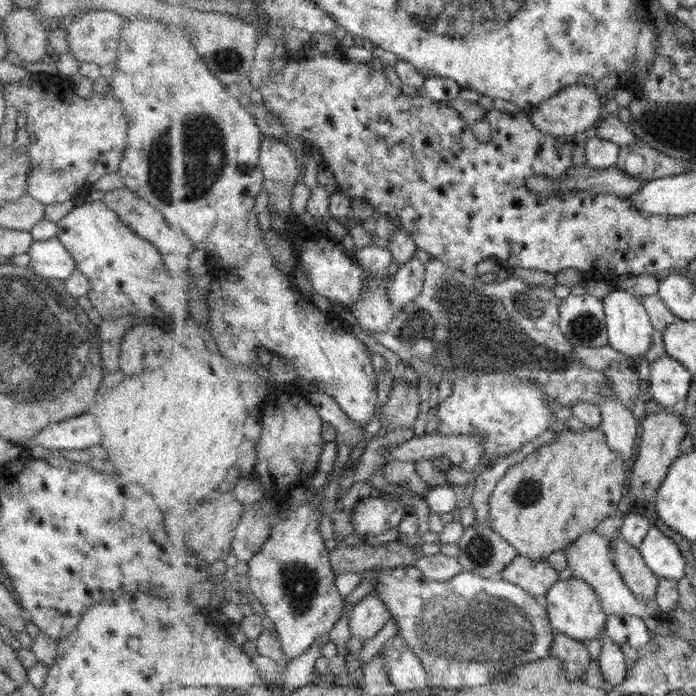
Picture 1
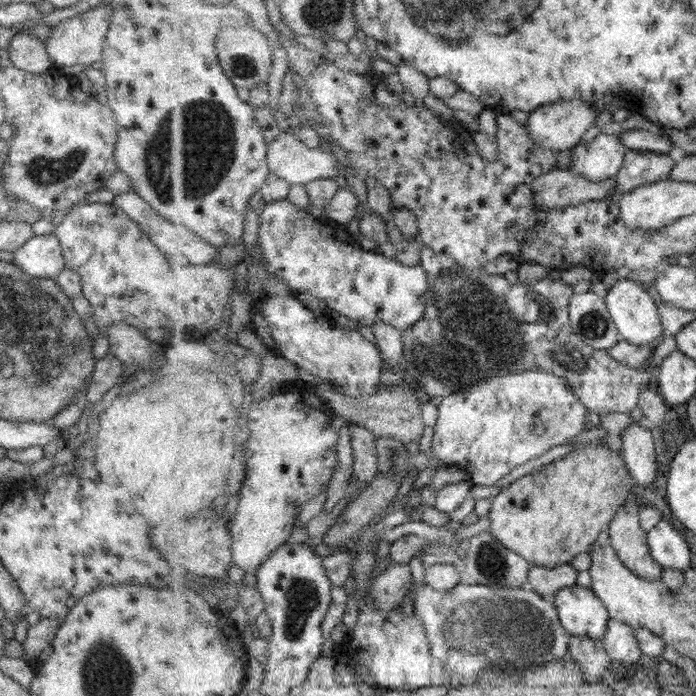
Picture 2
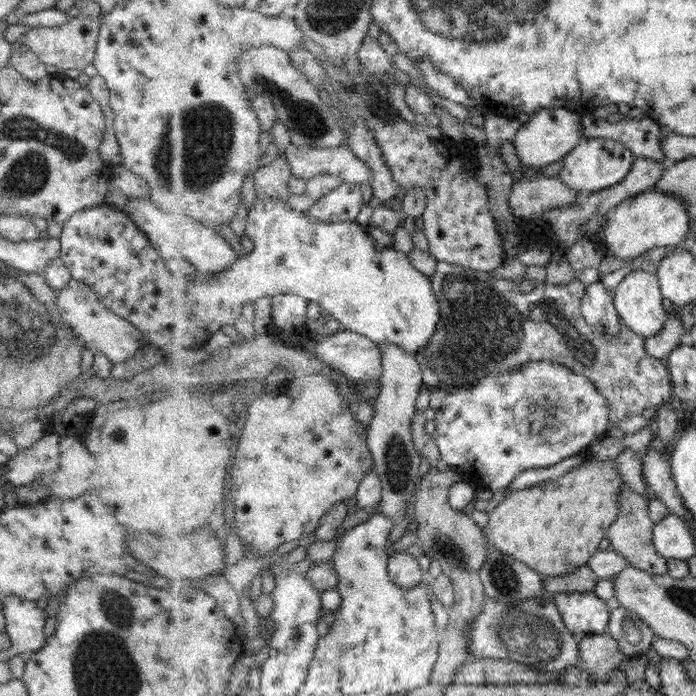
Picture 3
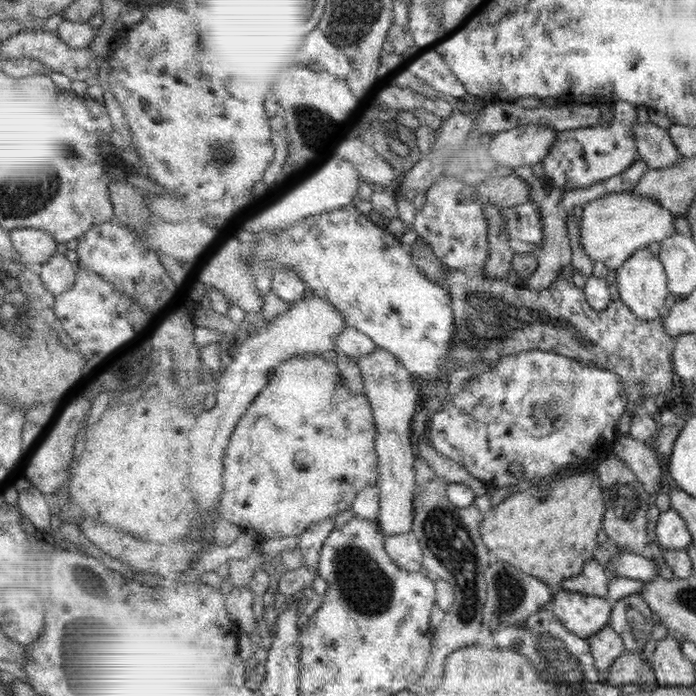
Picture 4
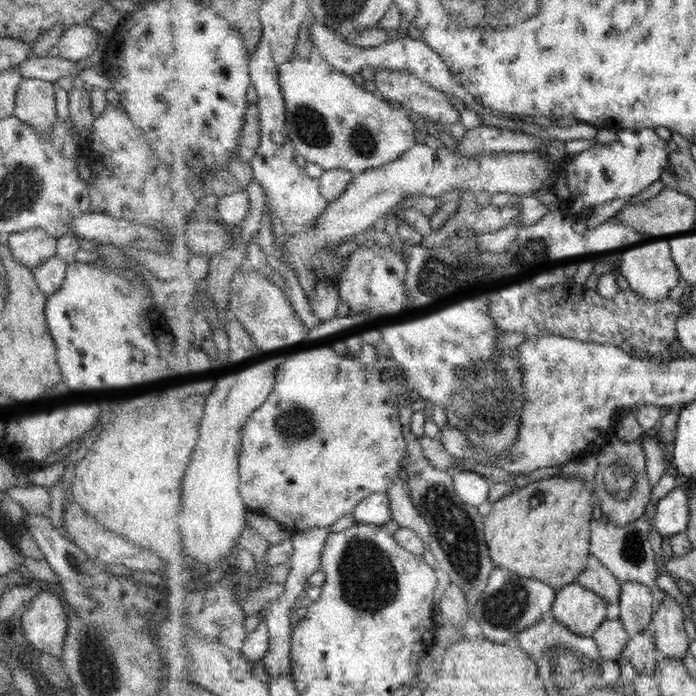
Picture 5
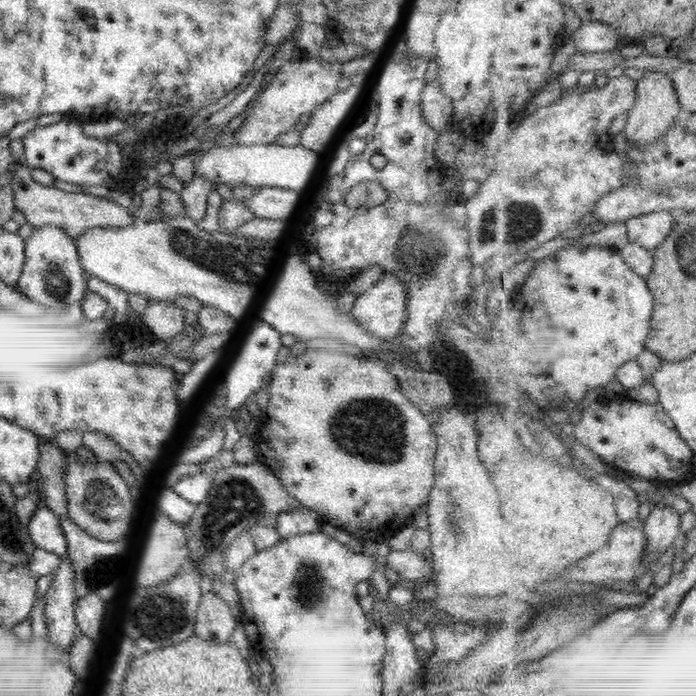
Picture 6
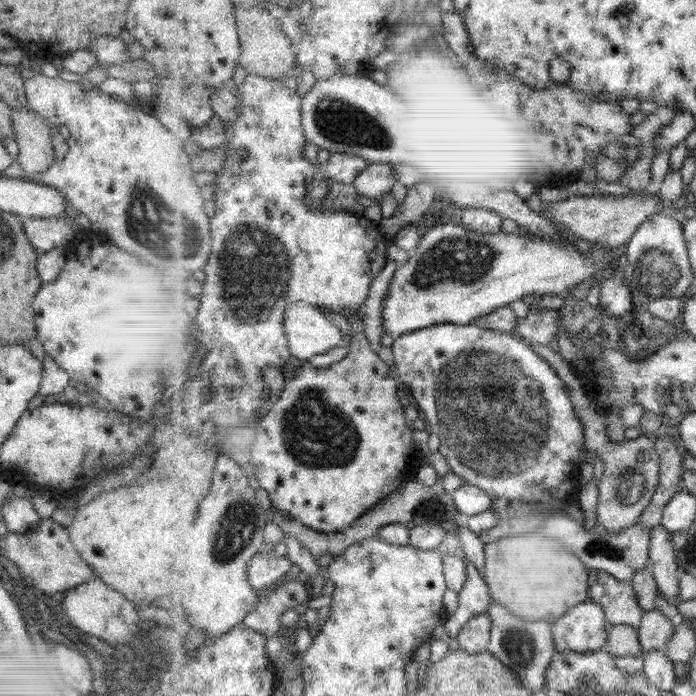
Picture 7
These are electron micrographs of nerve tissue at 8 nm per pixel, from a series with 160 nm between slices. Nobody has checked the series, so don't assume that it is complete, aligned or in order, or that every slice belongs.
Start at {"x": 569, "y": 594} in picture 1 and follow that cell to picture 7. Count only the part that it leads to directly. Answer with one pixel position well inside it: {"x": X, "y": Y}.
{"x": 585, "y": 628}

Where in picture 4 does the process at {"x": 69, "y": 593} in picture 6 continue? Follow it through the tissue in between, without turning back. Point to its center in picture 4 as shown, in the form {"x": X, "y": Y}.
{"x": 673, "y": 669}

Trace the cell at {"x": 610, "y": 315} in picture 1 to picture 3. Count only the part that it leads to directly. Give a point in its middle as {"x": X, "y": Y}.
{"x": 639, "y": 300}

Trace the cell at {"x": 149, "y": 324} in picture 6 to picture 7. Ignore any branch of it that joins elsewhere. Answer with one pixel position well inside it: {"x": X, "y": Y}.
{"x": 540, "y": 327}

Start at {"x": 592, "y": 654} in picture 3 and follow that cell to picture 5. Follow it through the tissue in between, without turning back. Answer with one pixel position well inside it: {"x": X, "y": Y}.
{"x": 612, "y": 636}

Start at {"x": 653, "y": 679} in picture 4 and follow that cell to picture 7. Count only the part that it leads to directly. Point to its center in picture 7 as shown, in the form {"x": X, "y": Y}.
{"x": 656, "y": 630}

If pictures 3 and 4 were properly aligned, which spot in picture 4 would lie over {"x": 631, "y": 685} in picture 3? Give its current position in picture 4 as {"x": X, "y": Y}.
{"x": 630, "y": 684}

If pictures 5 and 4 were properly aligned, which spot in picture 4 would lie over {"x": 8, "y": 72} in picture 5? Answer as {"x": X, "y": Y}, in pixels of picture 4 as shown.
{"x": 13, "y": 72}

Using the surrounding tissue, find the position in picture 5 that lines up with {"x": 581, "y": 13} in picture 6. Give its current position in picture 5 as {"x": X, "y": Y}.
{"x": 101, "y": 25}

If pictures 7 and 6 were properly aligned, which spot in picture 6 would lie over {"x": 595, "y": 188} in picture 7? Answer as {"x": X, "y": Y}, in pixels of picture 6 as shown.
{"x": 110, "y": 192}

